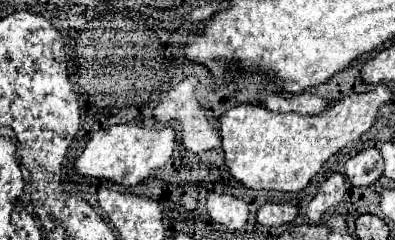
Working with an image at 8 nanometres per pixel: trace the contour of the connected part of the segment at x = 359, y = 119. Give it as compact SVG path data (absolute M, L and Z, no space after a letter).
M358 93L332 101L328 109L318 115L276 115L264 105L254 103L232 107L220 117L222 149L228 171L250 189L276 189L282 193L302 191L328 157L374 125L378 119L378 111L372 115L372 109L376 109L374 97L364 95L360 107L362 109L358 109Z

